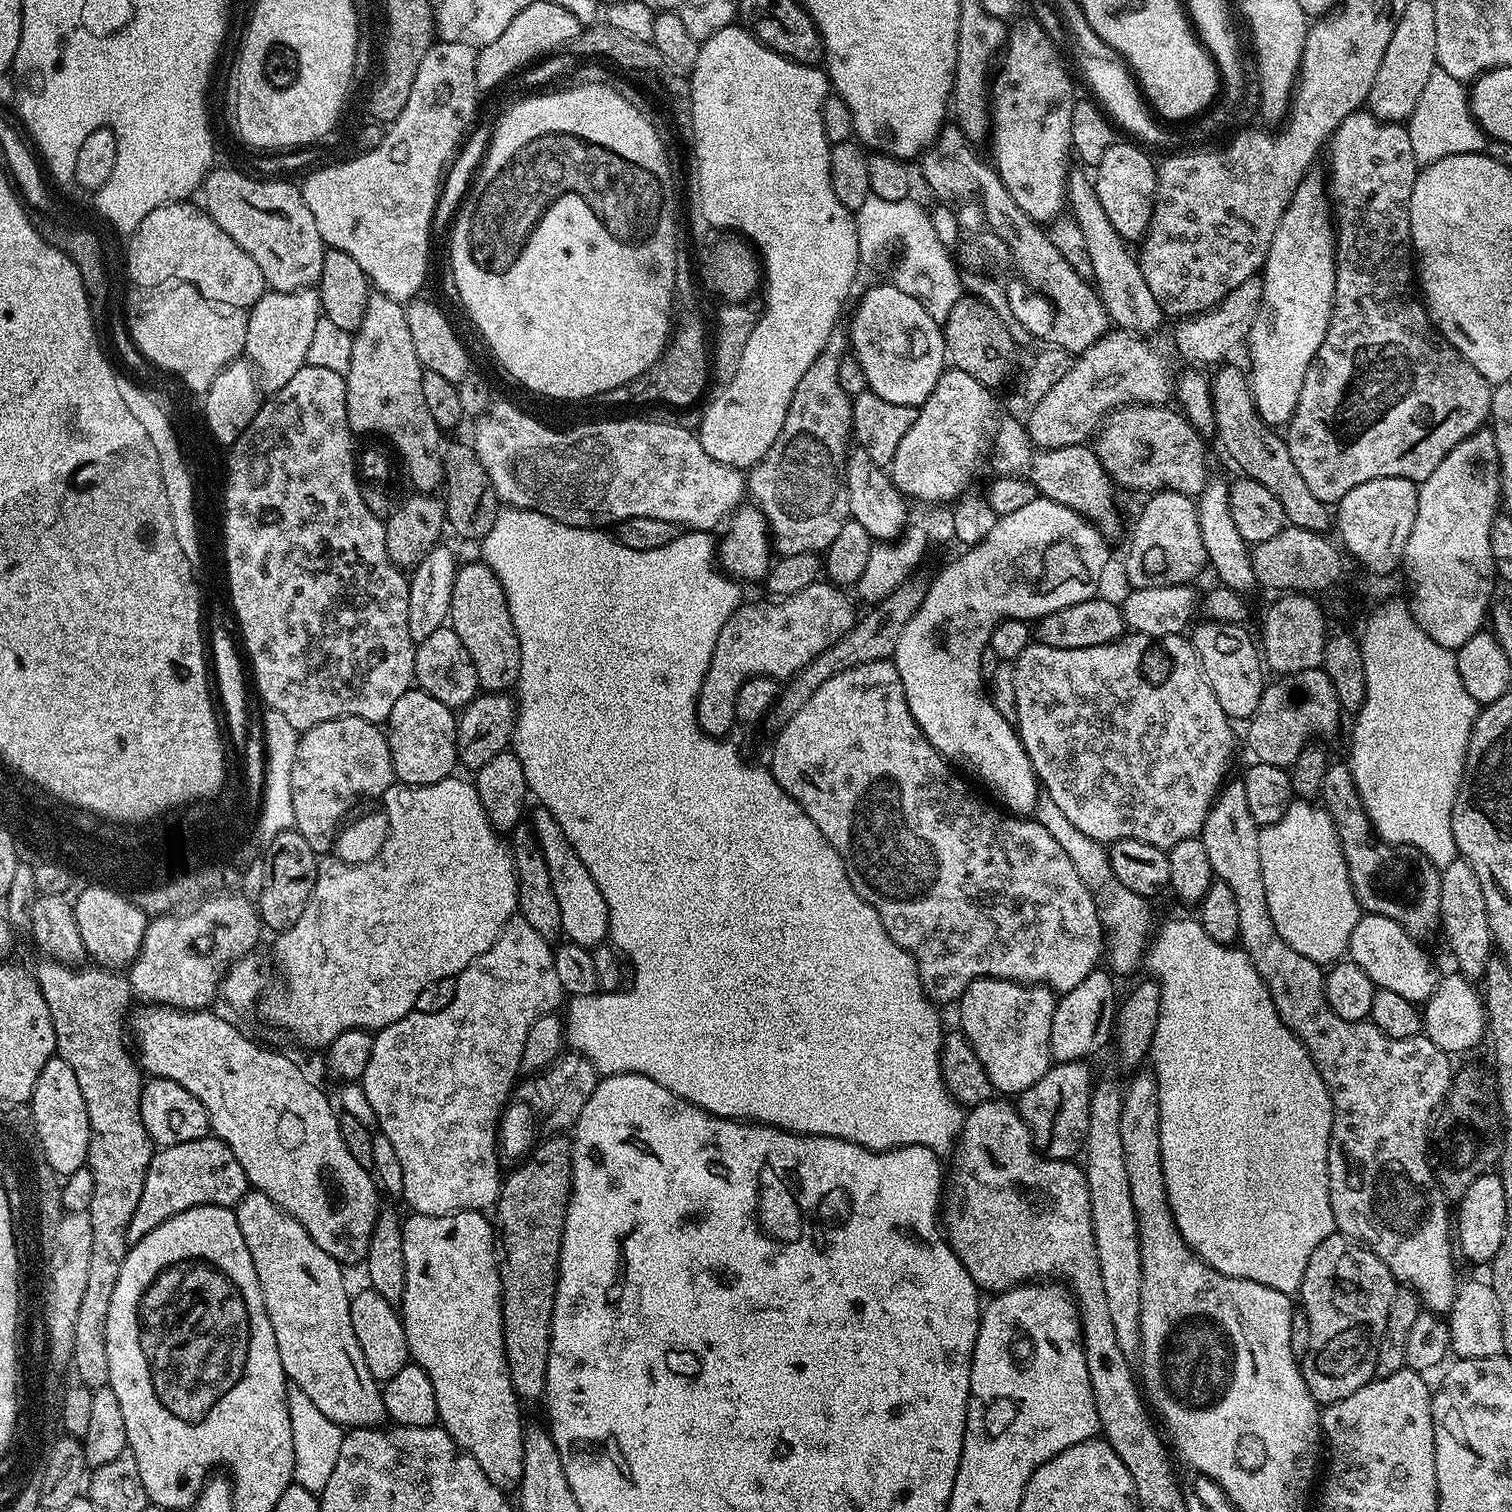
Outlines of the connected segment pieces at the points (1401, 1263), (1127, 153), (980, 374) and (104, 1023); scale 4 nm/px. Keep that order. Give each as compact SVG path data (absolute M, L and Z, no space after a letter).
M1229 779L1224 787L1220 789L1220 793L1216 795L1212 808L1206 814L1204 829L1200 831L1198 839L1206 846L1206 858L1210 858L1213 877L1219 883L1230 886L1230 891L1234 894L1234 902L1238 906L1239 947L1243 948L1244 953L1250 958L1254 970L1258 970L1266 990L1270 990L1270 998L1274 1002L1274 1010L1278 1010L1278 1018L1282 1018L1284 1025L1306 1046L1318 1074L1322 1074L1322 1082L1326 1082L1328 1092L1332 1095L1332 1129L1330 1130L1330 1142L1328 1143L1328 1185L1330 1186L1330 1210L1334 1210L1334 1222L1337 1229L1348 1239L1364 1245L1378 1258L1382 1258L1382 1262L1386 1262L1386 1266L1393 1278L1403 1287L1412 1289L1419 1296L1421 1305L1427 1311L1437 1314L1447 1313L1448 1309L1452 1307L1458 1287L1456 1264L1452 1261L1454 1232L1450 1227L1450 1208L1448 1212L1450 1201L1436 1180L1434 1164L1430 1159L1430 1129L1434 1123L1434 1117L1439 1113L1444 1099L1452 1088L1454 1067L1452 1068L1451 1062L1448 1061L1451 1060L1449 1053L1443 1052L1438 1046L1434 1046L1434 1042L1430 1042L1430 1038L1423 1034L1411 1036L1410 1038L1390 1038L1382 1030L1378 1030L1376 1024L1368 1020L1347 1020L1346 1018L1338 1018L1338 1014L1334 1014L1334 1010L1324 993L1325 969L1321 965L1315 964L1310 958L1306 958L1306 954L1298 954L1298 950L1291 948L1278 934L1278 930L1270 918L1270 910L1266 902L1266 886L1262 878L1262 862L1258 850L1259 837L1260 828L1254 822L1254 814L1250 814L1250 806L1246 803L1246 786L1243 779Z
M1113 142L1110 150L1102 154L1102 162L1095 165L1094 183L1098 202L1102 202L1102 210L1110 220L1110 226L1125 240L1139 242L1148 232L1150 218L1156 201L1156 169L1157 165L1143 152L1143 147L1132 144Z
M961 295L960 300L954 302L954 310L950 310L950 314L942 322L942 331L947 363L951 367L962 370L962 374L970 374L970 378L978 378L978 382L982 382L988 388L999 389L999 384L1012 372L1012 363L1016 360L1018 345L1010 338L1010 330L1006 330L1002 318L998 318L996 311L979 296Z
M47 958L41 961L40 965L38 963L35 965L34 975L42 990L42 998L46 998L50 1018L54 1022L56 1055L62 1057L66 1066L70 1066L70 1070L74 1070L74 1078L78 1078L78 1090L82 1090L82 1098L86 1102L86 1114L90 1118L87 1168L90 1174L94 1174L94 1198L90 1198L88 1217L90 1230L94 1230L94 1243L90 1249L86 1291L78 1309L78 1319L74 1322L74 1354L71 1367L76 1368L75 1379L79 1383L95 1390L108 1387L110 1362L106 1362L106 1314L110 1314L110 1297L114 1295L114 1286L118 1286L118 1274L122 1274L122 1262L130 1247L126 1230L130 1226L130 1218L134 1218L138 1198L142 1198L142 1186L146 1182L146 1170L152 1161L154 1145L150 1134L146 1134L146 1126L142 1126L140 1113L142 1072L133 1053L131 1056L127 1046L124 1045L126 1017L130 1012L128 1003L133 1003L134 1000L127 975L99 966L84 968L85 966L62 964L59 960Z

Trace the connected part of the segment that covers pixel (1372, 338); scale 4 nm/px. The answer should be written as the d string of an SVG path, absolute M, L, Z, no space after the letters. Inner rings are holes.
M1361 110L1350 114L1338 125L1330 143L1327 145L1326 152L1332 155L1328 160L1328 168L1332 171L1332 180L1330 176L1330 203L1334 209L1334 227L1336 230L1336 293L1334 294L1332 317L1328 323L1326 338L1322 338L1322 346L1318 346L1318 350L1306 370L1306 378L1302 382L1302 394L1298 394L1298 406L1294 410L1291 420L1289 420L1286 425L1286 439L1288 441L1288 449L1290 450L1290 458L1294 458L1294 467L1302 474L1302 479L1306 482L1306 487L1314 493L1314 498L1318 498L1323 504L1335 506L1340 503L1340 499L1342 499L1343 496L1350 494L1350 490L1354 490L1354 486L1362 486L1362 482L1370 482L1374 478L1390 478L1391 476L1397 476L1398 478L1406 478L1413 482L1422 482L1426 478L1430 478L1430 474L1434 474L1434 470L1438 470L1438 462L1442 462L1442 458L1446 458L1446 454L1450 454L1450 450L1454 450L1454 446L1458 446L1458 442L1462 442L1470 434L1480 431L1481 428L1489 423L1494 388L1493 385L1486 382L1486 378L1482 378L1482 374L1478 374L1478 370L1474 370L1474 366L1470 366L1470 362L1466 362L1466 358L1462 358L1462 354L1450 341L1444 339L1444 337L1432 327L1432 322L1428 318L1428 310L1418 299L1418 292L1414 287L1414 253L1412 250L1410 222L1408 221L1408 203L1410 202L1410 194L1414 190L1418 165L1414 158L1414 149L1410 146L1410 134L1408 133L1407 127L1400 122L1380 120L1377 116L1373 116L1371 112Z

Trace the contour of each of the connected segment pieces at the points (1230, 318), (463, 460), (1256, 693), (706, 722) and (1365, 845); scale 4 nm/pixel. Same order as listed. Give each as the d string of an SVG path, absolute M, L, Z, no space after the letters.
M1259 275L1246 278L1242 286L1234 286L1234 290L1230 290L1230 294L1226 294L1226 298L1222 298L1222 302L1218 302L1210 311L1199 312L1196 316L1189 316L1177 323L1180 325L1176 328L1176 348L1180 351L1181 358L1188 363L1185 365L1219 365L1227 352L1234 351L1239 344L1241 347L1247 341L1258 314L1263 285L1263 279Z
M452 444L443 449L444 483L442 499L446 513L446 524L464 540L483 541L486 534L494 526L494 518L498 511L496 491L478 458L475 447L468 444Z
M1210 619L1203 623L1191 629L1190 639L1204 677L1210 682L1210 690L1214 690L1214 698L1218 698L1224 713L1233 721L1247 721L1254 714L1266 687L1261 649L1244 624L1219 624Z
M817 582L806 586L806 590L798 590L798 594L768 598L765 604L741 603L736 612L726 618L722 634L718 634L718 642L714 642L714 654L696 700L696 720L703 732L717 738L728 734L727 730L736 722L738 690L751 676L770 676L777 682L787 682L795 672L805 668L814 657L822 654L822 650L838 642L838 638L845 636L856 625L858 611L840 592L843 591L831 582Z
M1329 763L1322 778L1319 799L1332 817L1332 825L1336 827L1340 849L1348 864L1348 877L1361 909L1365 913L1373 912L1386 918L1394 918L1394 922L1398 922L1402 930L1417 938L1425 938L1435 928L1437 931L1442 924L1441 869L1430 862L1425 852L1420 852L1409 844L1388 844L1373 835L1372 822L1360 801L1360 789L1357 788L1347 763Z

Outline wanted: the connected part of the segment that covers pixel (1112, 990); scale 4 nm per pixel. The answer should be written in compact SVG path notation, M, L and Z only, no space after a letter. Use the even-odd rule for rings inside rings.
M1097 970L1086 974L1074 990L1063 993L1057 999L1054 1010L1054 1022L1050 1022L1050 1050L1053 1061L1065 1064L1075 1060L1084 1062L1095 1054L1099 1048L1109 1047L1114 1036L1116 1022L1116 1010L1118 996L1116 998L1116 984L1112 976L1103 970Z

